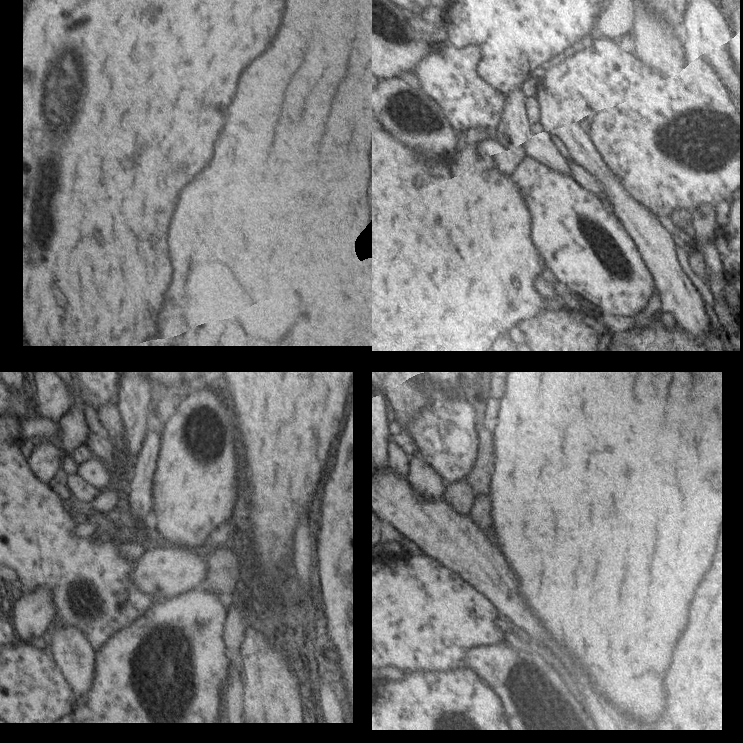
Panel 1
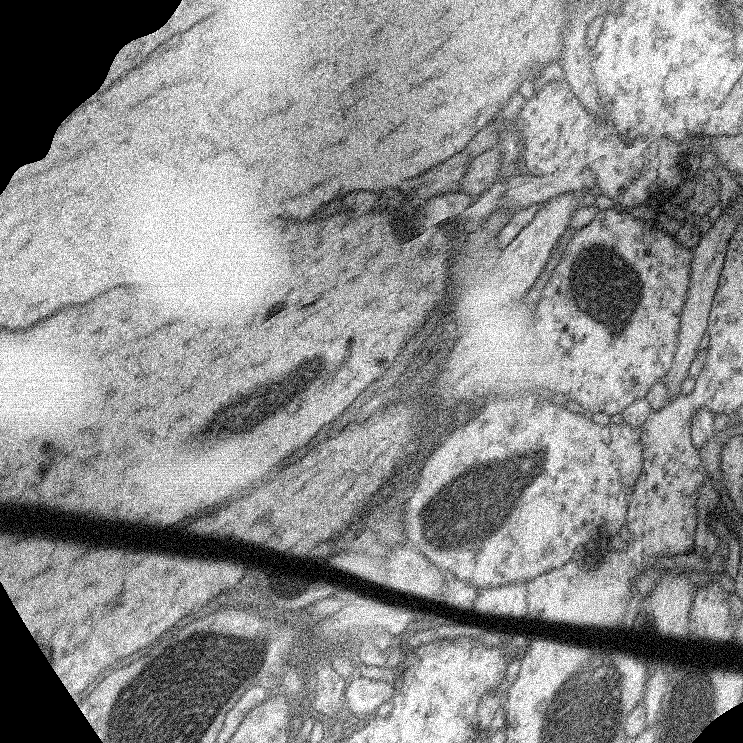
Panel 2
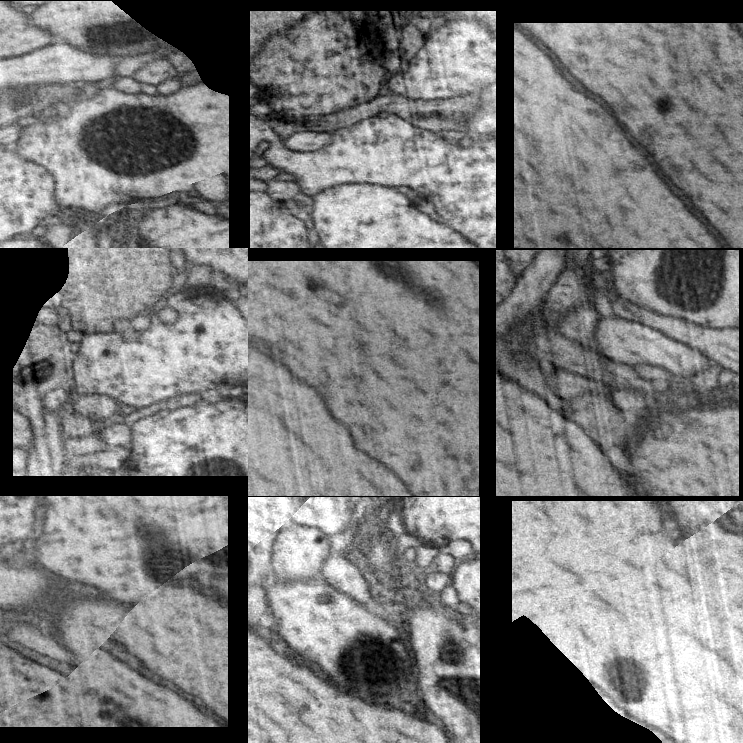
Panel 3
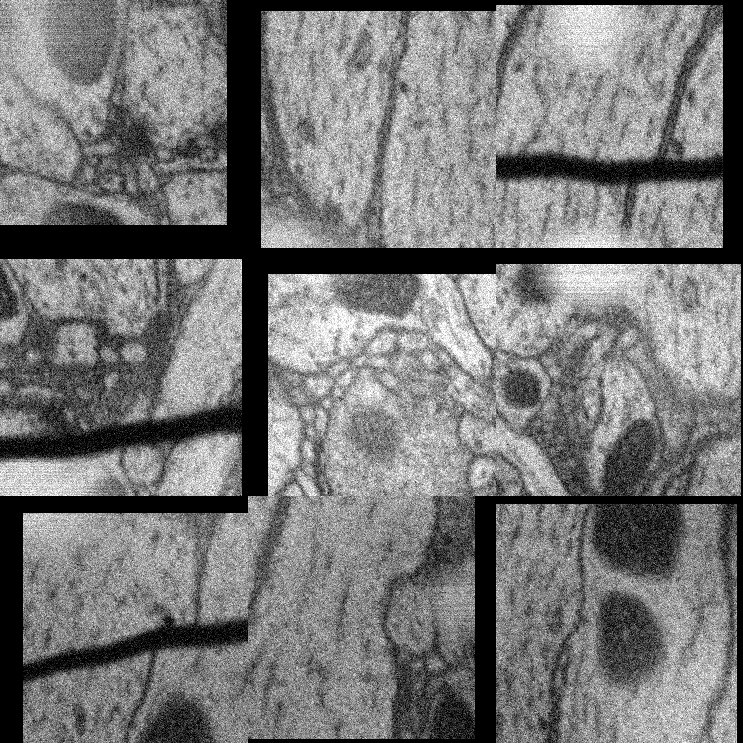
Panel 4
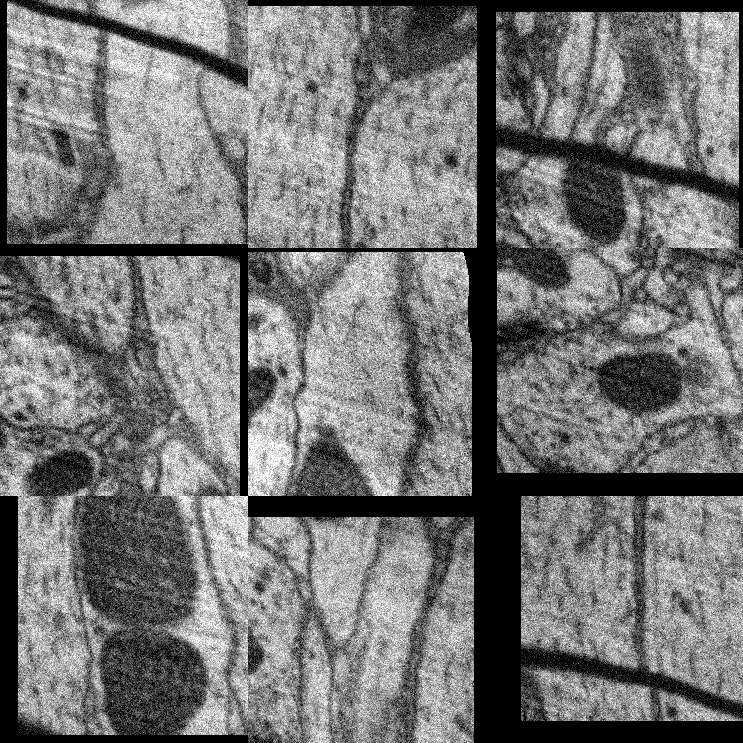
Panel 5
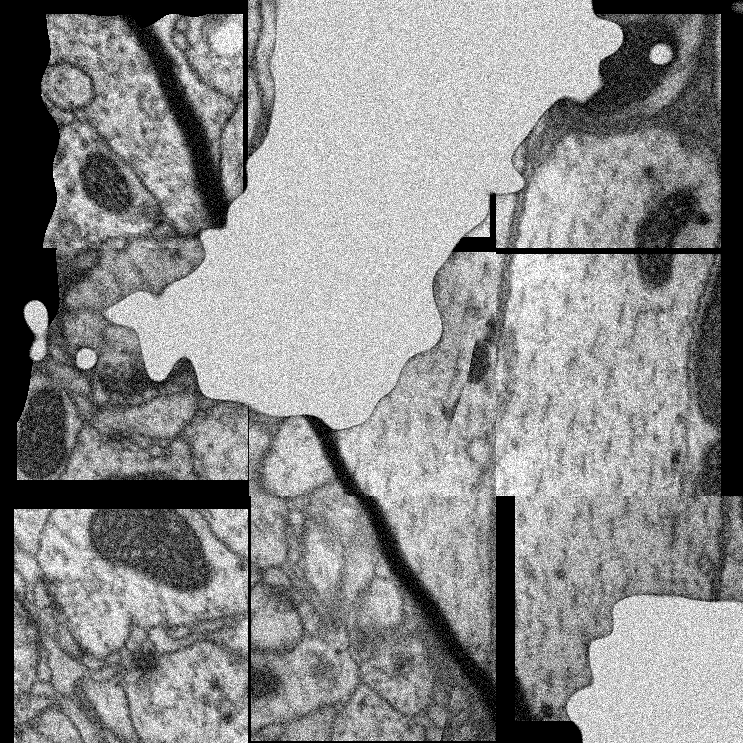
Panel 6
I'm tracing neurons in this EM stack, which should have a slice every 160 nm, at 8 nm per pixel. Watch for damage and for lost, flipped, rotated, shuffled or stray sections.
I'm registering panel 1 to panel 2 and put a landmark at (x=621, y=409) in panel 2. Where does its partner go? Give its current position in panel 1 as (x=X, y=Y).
(x=542, y=100)

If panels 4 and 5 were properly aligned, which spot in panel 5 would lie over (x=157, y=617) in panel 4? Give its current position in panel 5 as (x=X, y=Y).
(x=278, y=362)

